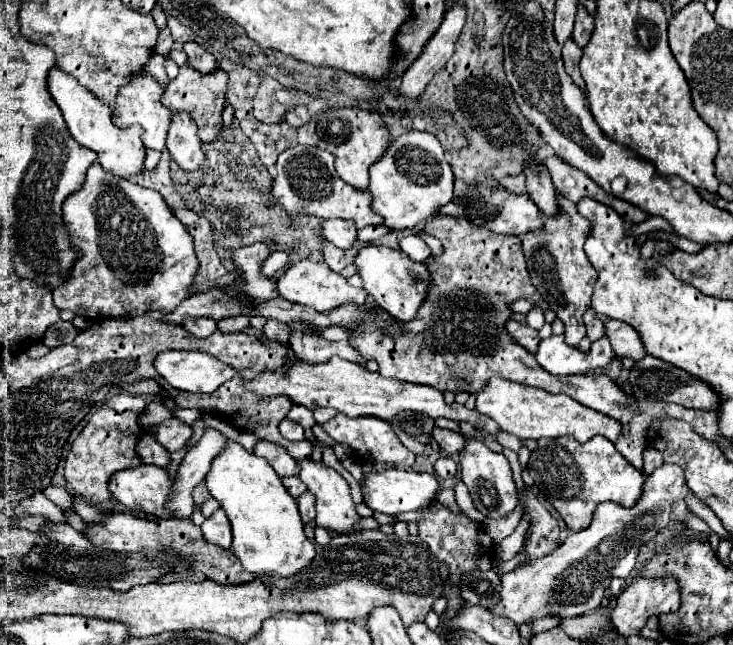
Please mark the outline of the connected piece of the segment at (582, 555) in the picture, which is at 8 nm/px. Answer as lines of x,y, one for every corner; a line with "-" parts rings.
662,464
660,468
656,468
644,484
644,498
640,502
636,502
636,506
626,508
622,504
616,502
604,502
596,508
596,514
592,518
592,524
580,532
570,534
564,544
560,548
556,548
554,552
546,554
544,558
536,558
532,562
524,562
522,566
516,566
514,570
506,572
500,576
500,598
498,602
490,608
492,614
496,616
506,616
510,620
514,620
516,624
526,624
528,620
538,620
538,618
546,618
546,616
554,616
554,618
566,618
566,616
580,616
586,614
594,608
600,606
610,580
614,576
620,578
628,578
634,564
636,564
636,554
640,550
640,546
644,542
648,542
658,530
666,528
666,524
670,522
670,512
672,512
672,504
676,500
684,500
688,496
690,488
686,486
686,478
684,478
684,470
676,464

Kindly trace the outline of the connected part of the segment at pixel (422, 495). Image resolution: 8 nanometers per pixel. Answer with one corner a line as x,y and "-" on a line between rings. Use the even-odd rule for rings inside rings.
388,468
384,472
372,472
364,474
364,502
374,510
374,512
384,512
384,514
402,514
410,510
418,510
422,506
428,506
438,500
438,492
442,488
440,480
434,474
428,472
414,472
414,470
404,470
404,468

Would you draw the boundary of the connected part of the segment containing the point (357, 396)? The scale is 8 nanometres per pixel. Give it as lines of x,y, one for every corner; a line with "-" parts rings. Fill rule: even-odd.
332,356
324,364
308,366
304,362
296,362
288,374
284,374
284,368
276,372
264,372
262,376
254,378
252,382
244,384
246,390
256,392
258,396
274,396
274,394
286,394
296,404
304,404
308,408
316,406
330,406
340,412
344,412
350,418
362,418
362,416
376,416
382,420
392,420
396,414
404,410
422,412
430,418
450,418
454,422
470,422
472,426
480,426
484,432
496,436
500,432
500,426
492,422
490,418
484,418
478,410
468,410
464,404
452,402
446,404
440,390
432,386
420,386
420,384
408,384
394,378
384,378
378,372
370,372
364,366
358,366
354,362
348,362
340,356

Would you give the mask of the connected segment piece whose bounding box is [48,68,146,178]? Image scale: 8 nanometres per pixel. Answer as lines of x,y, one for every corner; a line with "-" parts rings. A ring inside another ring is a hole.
52,68
52,74
48,74
48,90
50,90
54,102
62,110
62,116
66,120
66,126
68,126
72,138
78,144
82,144
98,154
98,164
102,166
104,172
110,172
118,178
132,178
144,170
146,148
142,144
144,133
142,126
118,128
112,120
112,110
104,102
100,102
94,94
90,94
90,90
80,86
72,76
60,72
58,68

